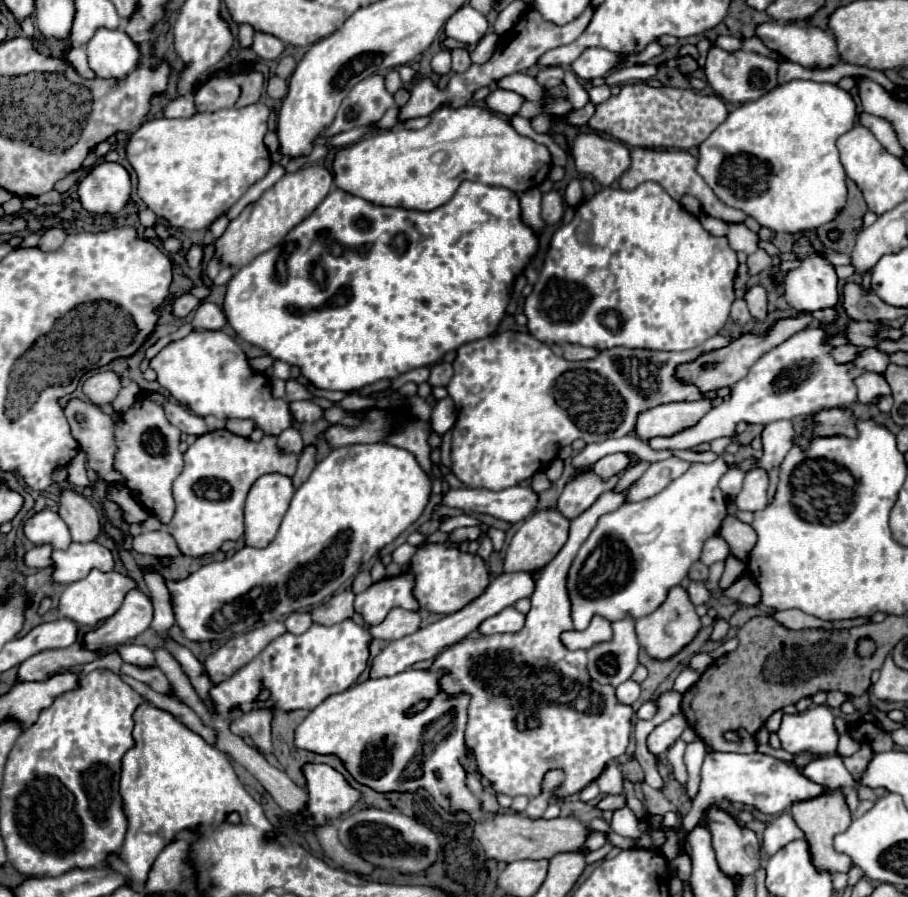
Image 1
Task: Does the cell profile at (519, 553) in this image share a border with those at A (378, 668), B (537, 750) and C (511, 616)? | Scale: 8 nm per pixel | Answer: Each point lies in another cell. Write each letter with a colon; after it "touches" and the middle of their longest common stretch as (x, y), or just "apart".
A: touches (519, 570)
B: touches (560, 548)
C: apart

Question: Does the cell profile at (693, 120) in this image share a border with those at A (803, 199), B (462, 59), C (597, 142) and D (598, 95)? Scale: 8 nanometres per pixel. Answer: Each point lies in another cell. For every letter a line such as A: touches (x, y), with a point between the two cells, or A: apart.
A: touches (715, 128)
B: apart
C: touches (611, 137)
D: touches (604, 100)

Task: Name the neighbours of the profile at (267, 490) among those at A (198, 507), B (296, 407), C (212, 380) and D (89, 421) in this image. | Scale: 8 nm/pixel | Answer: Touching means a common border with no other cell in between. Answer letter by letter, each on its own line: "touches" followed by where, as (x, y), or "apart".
A: touches (249, 491)
B: apart
C: apart
D: apart

